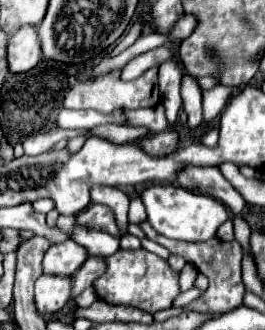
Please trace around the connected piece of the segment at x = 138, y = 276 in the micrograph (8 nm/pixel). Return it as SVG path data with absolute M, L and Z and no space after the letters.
M119 249L115 255L107 257L107 273L95 283L99 299L107 303L133 305L147 313L157 313L173 305L175 297L181 293L179 289L179 271L175 271L165 259L149 253L149 251L123 251Z

